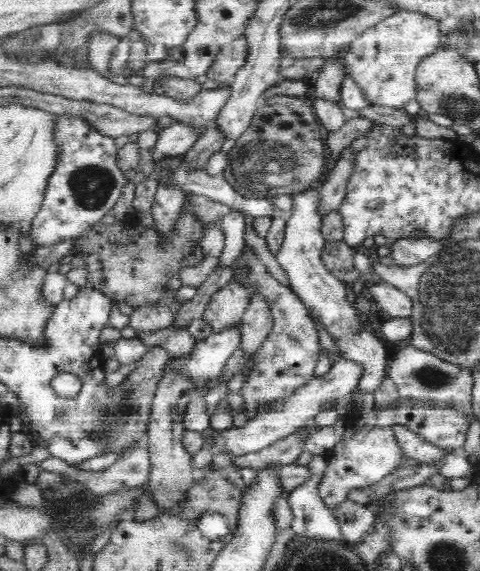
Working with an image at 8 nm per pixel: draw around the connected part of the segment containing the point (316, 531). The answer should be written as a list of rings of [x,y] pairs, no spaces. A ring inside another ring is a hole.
[[[313,456],[308,466],[306,466],[306,478],[290,492],[288,500],[293,515],[293,521],[290,527],[295,531],[295,534],[306,539],[307,542],[339,544],[343,542],[343,535],[339,529],[339,524],[331,516],[331,509],[326,506],[322,497],[319,495],[319,485],[321,485],[321,481],[325,477],[327,465],[326,456]]]

